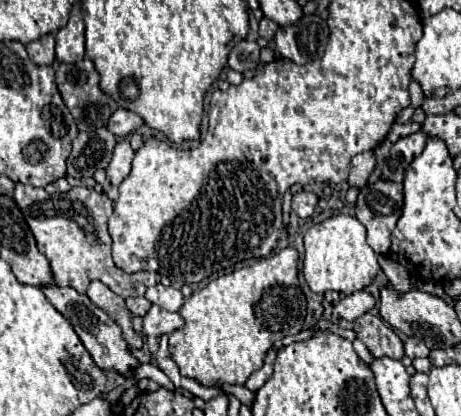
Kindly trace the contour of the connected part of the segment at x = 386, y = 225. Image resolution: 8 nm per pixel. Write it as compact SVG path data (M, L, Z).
M376 180L358 192L356 218L368 230L368 244L378 254L388 254L390 232L402 214L402 184Z

